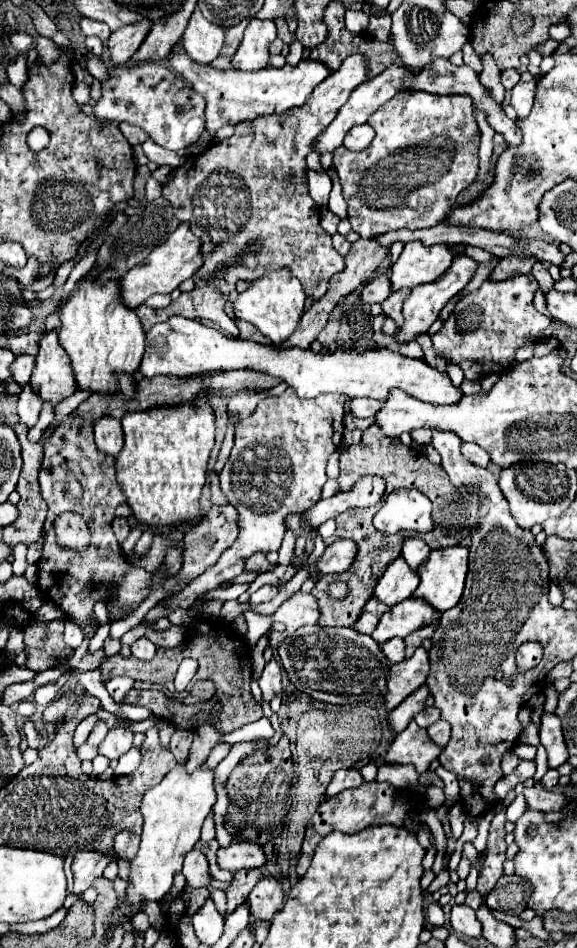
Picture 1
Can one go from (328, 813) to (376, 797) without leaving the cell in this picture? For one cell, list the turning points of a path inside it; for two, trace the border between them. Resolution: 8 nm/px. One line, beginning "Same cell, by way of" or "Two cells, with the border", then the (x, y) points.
Same cell, by way of (335, 819)

